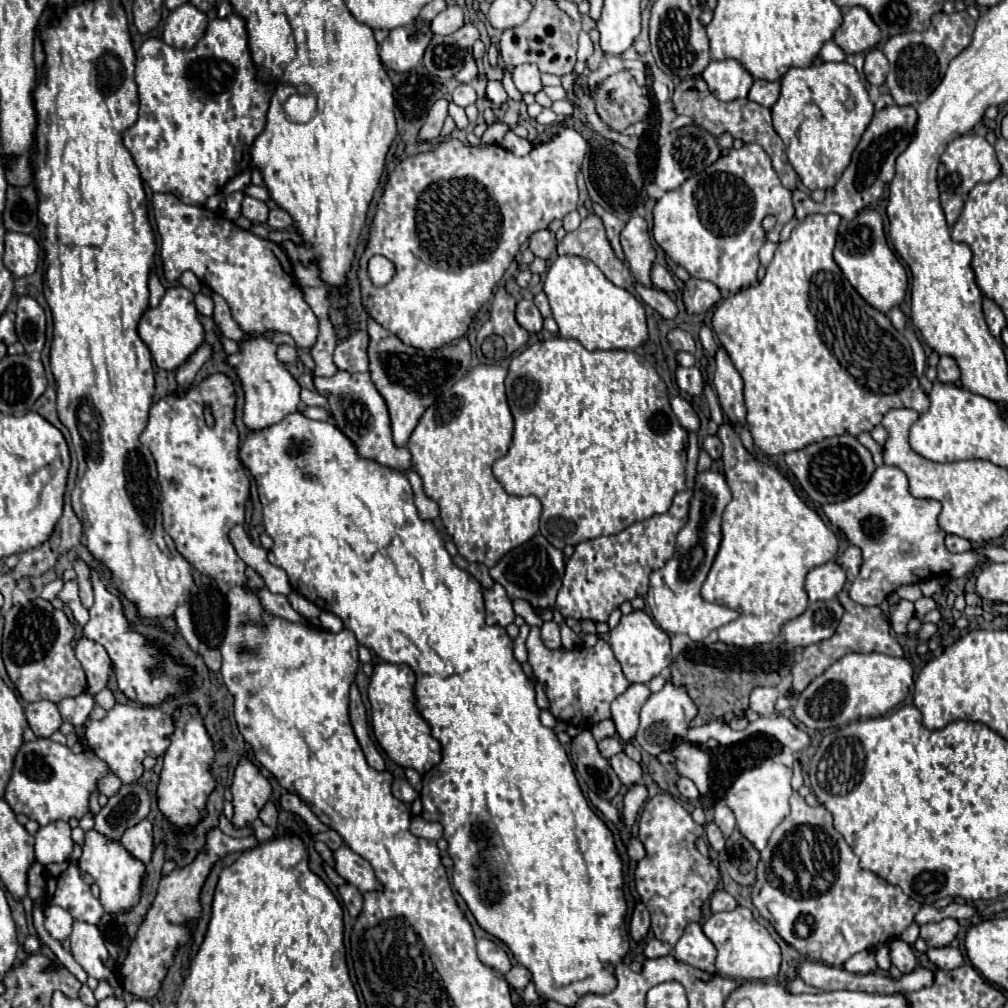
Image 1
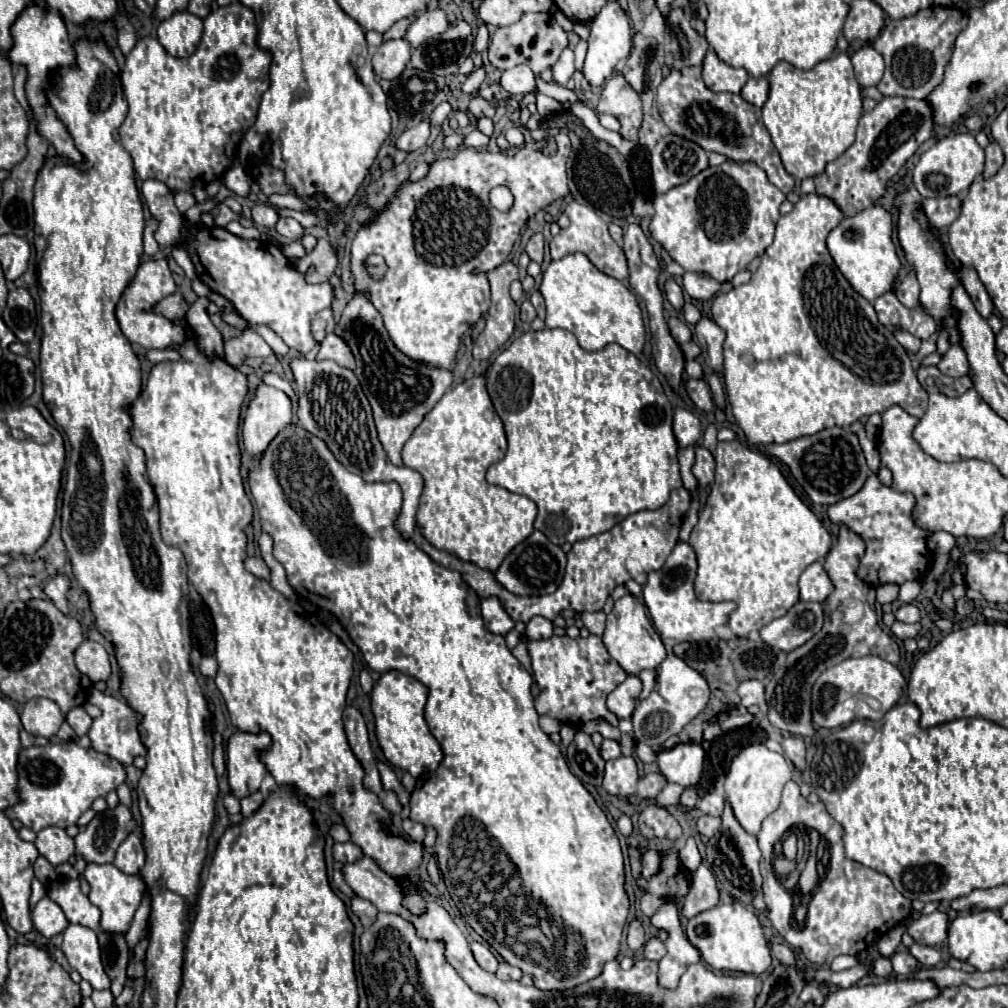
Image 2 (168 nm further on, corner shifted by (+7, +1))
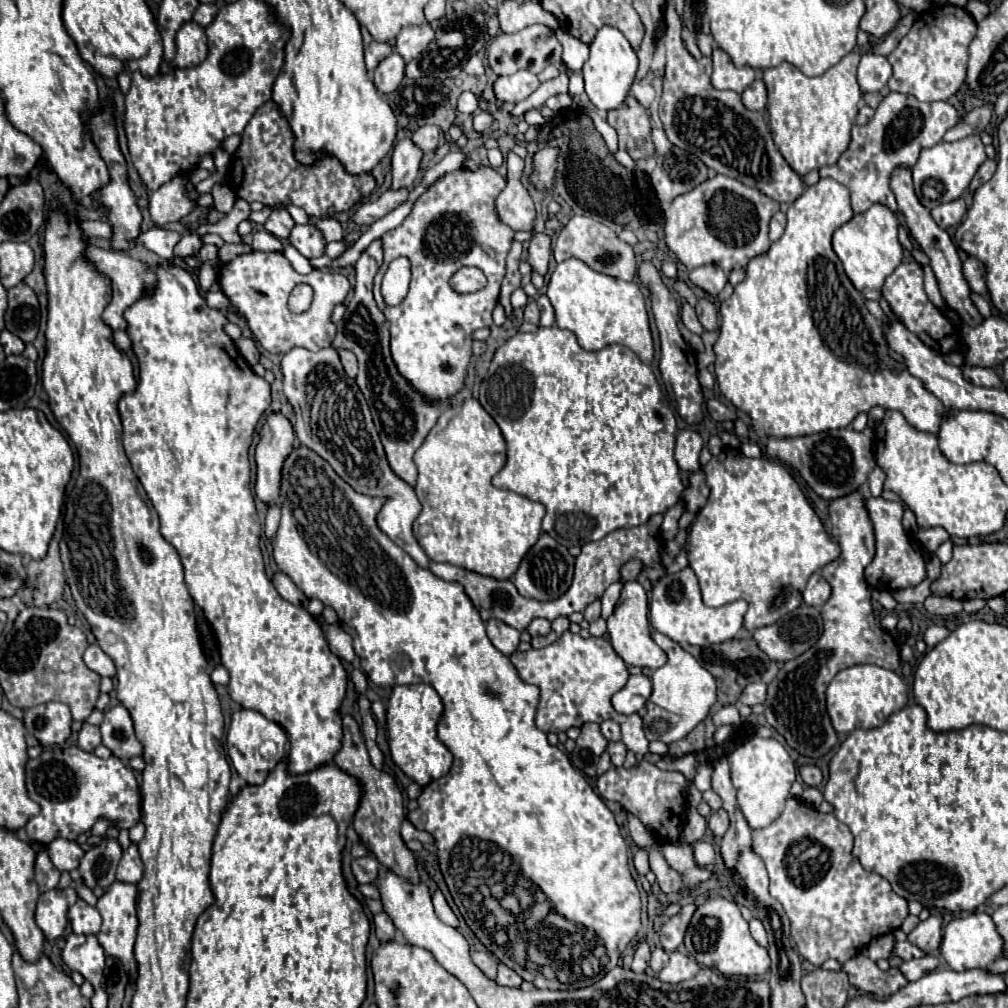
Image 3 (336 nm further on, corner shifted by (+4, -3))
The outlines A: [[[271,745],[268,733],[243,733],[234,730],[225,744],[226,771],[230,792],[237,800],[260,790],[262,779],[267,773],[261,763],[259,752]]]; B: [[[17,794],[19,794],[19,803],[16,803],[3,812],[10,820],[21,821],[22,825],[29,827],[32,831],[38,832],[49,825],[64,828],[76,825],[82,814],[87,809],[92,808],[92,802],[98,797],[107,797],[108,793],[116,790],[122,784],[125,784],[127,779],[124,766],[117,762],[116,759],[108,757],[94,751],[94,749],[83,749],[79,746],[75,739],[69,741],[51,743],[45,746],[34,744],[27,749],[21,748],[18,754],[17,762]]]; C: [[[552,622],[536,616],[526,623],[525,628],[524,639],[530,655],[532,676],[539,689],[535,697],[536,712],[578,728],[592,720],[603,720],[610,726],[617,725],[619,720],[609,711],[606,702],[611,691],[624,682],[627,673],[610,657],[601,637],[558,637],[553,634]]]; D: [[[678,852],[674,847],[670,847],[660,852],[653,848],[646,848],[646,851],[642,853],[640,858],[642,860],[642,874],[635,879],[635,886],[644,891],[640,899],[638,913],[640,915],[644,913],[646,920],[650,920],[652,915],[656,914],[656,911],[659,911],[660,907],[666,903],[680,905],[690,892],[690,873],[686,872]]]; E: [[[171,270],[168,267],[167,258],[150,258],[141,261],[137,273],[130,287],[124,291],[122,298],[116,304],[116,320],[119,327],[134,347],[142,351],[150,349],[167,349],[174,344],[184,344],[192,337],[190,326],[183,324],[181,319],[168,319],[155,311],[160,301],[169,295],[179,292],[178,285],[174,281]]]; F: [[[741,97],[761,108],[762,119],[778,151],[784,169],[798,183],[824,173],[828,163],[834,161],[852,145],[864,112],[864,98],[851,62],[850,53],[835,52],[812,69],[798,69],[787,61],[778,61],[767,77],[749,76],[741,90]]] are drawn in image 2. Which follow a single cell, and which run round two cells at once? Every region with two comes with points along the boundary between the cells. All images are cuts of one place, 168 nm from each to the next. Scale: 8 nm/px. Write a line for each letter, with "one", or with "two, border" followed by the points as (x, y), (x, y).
A: one
B: one
C: two, border (553, 634), (551, 637), (544, 639), (528, 637), (526, 639)
D: two, border (659, 852), (657, 871), (648, 877), (641, 875)
E: one
F: two, border (767, 77), (769, 90), (762, 107)

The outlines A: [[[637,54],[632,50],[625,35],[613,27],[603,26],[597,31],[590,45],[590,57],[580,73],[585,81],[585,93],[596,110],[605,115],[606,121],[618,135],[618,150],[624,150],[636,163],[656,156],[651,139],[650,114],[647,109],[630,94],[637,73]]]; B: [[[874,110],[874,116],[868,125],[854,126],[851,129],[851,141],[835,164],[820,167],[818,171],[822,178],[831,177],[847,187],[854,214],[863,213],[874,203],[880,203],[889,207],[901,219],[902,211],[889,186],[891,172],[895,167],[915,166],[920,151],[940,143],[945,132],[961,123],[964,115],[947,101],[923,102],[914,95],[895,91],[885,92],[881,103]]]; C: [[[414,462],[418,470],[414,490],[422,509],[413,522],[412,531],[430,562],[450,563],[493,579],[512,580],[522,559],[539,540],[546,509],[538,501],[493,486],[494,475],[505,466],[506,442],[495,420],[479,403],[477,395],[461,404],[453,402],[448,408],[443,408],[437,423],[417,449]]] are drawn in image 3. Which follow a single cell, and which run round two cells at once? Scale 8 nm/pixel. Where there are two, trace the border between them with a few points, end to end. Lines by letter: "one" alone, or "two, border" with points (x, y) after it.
A: two, border (630, 94), (621, 106), (610, 110), (605, 115)
B: one
C: one

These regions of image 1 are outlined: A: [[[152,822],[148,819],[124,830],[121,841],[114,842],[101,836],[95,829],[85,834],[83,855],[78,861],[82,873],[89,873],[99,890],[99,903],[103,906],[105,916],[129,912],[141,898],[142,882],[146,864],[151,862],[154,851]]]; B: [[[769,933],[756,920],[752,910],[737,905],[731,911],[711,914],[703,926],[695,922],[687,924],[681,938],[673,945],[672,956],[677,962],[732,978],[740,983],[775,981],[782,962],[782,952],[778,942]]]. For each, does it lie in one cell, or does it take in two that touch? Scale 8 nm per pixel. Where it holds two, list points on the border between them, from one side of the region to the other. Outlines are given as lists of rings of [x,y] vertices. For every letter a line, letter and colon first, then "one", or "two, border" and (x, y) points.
A: two, border (119, 843), (132, 855), (145, 865)
B: two, border (702, 926), (702, 933), (716, 950), (714, 960), (716, 972)

